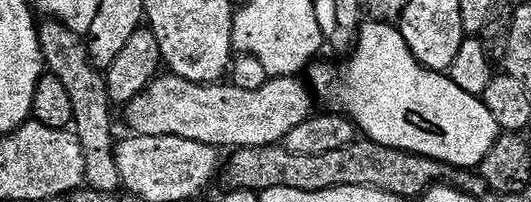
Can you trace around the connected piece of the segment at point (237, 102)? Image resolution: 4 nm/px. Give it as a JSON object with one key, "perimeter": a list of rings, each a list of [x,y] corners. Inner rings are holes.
{"perimeter":[[[164,73],[153,79],[147,91],[134,102],[127,104],[128,123],[137,135],[177,135],[186,137],[186,141],[202,141],[217,149],[275,147],[283,144],[290,129],[298,129],[298,125],[313,114],[313,96],[300,81],[296,77],[272,77],[260,89],[246,92],[233,85],[191,83],[177,75]]]}

